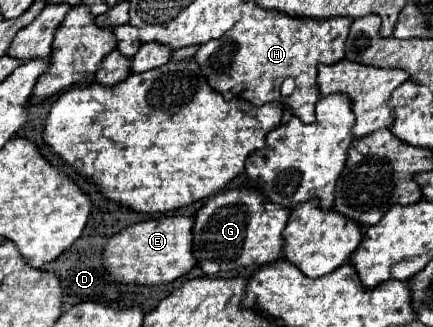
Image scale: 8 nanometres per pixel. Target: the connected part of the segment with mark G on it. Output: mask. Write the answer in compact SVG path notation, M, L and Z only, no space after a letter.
M242 187L242 189L224 189L216 195L212 195L206 205L196 213L194 217L194 255L198 265L206 275L218 275L220 271L236 271L236 267L248 267L248 265L264 265L280 257L284 247L282 231L288 223L290 209L278 207L278 203L260 201L260 191L254 187Z

